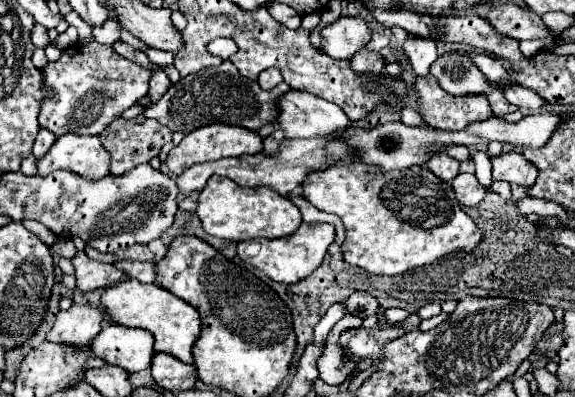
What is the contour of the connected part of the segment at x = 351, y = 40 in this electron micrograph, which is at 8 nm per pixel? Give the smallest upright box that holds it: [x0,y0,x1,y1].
[322,16,370,60]

